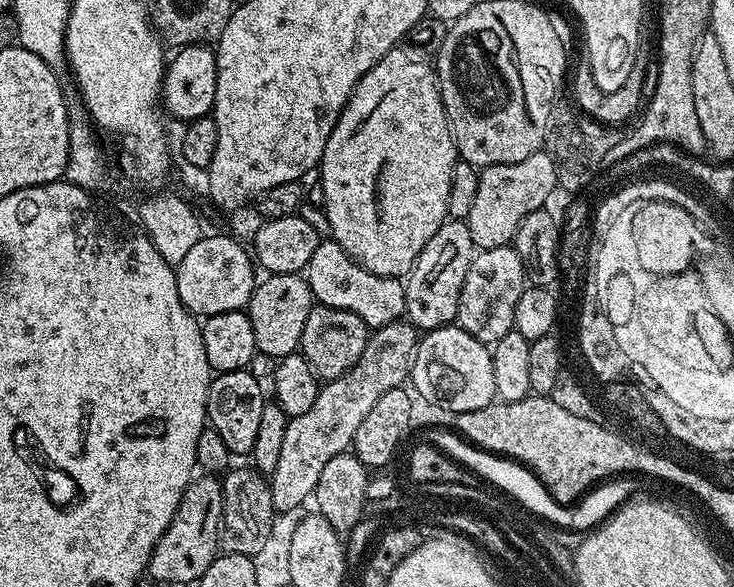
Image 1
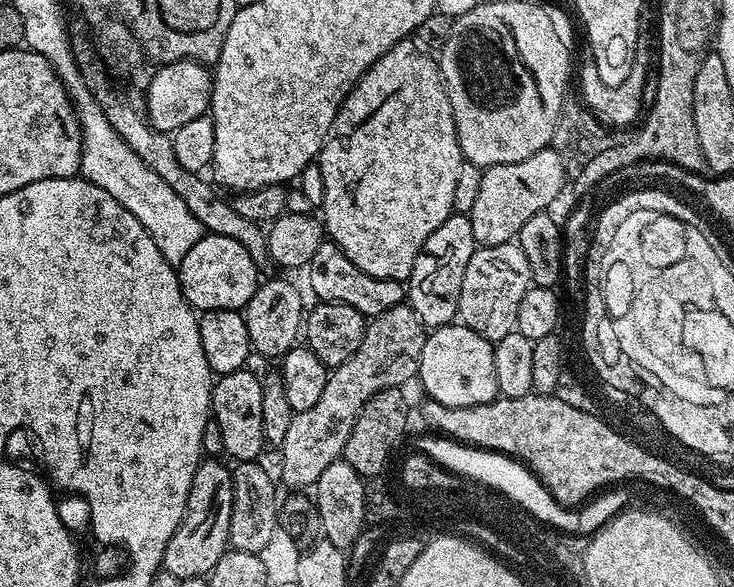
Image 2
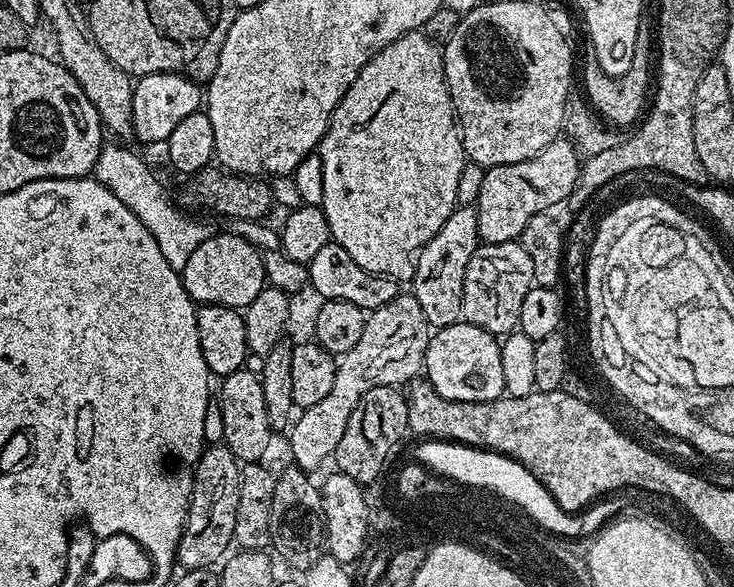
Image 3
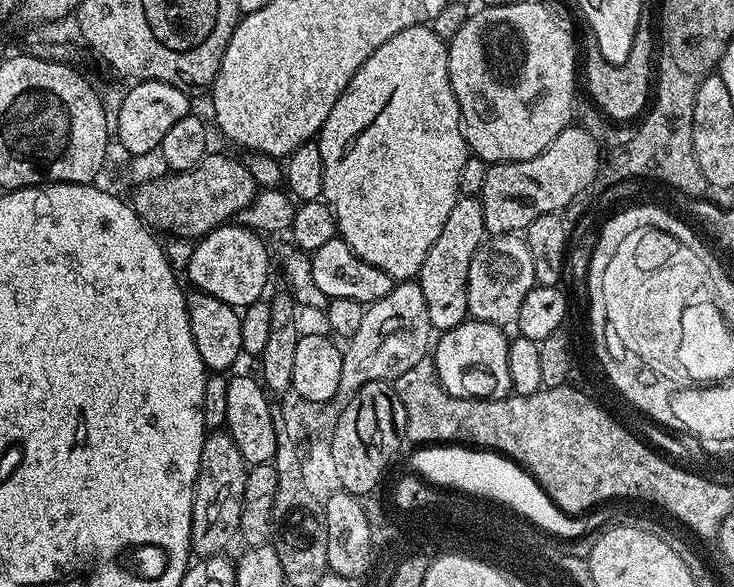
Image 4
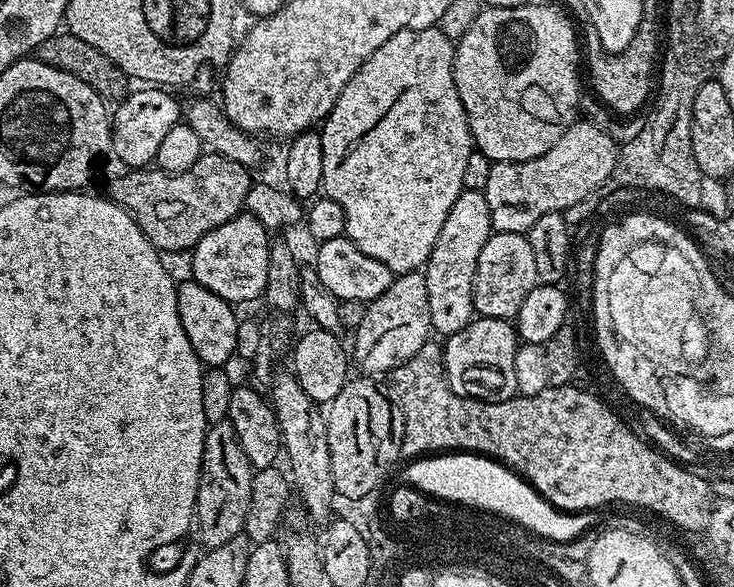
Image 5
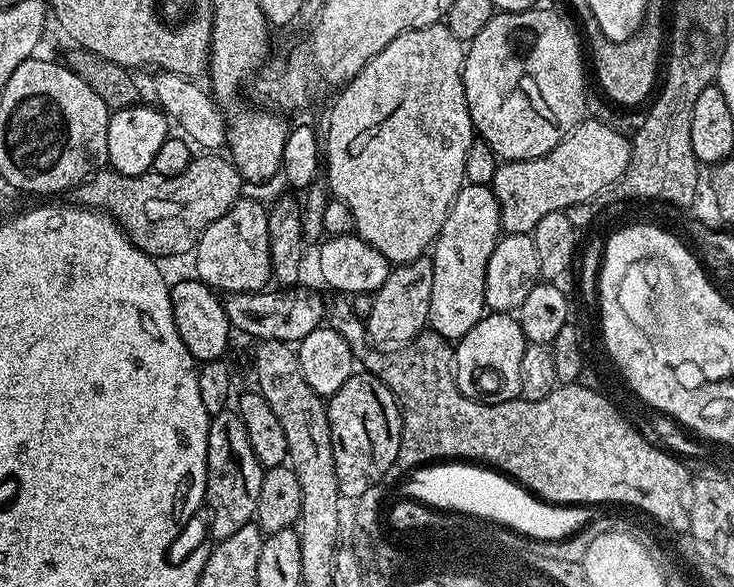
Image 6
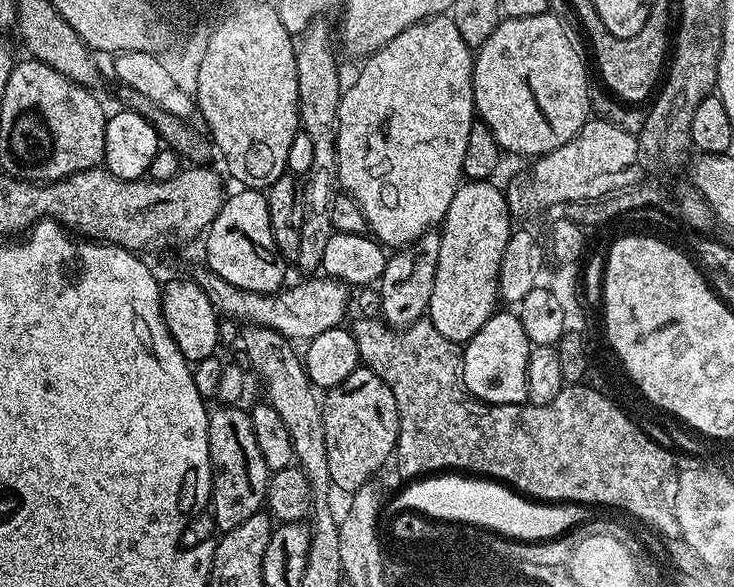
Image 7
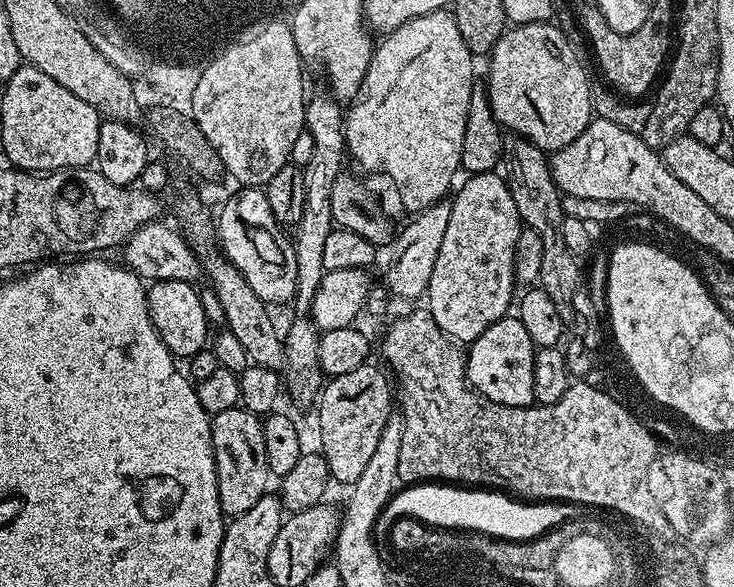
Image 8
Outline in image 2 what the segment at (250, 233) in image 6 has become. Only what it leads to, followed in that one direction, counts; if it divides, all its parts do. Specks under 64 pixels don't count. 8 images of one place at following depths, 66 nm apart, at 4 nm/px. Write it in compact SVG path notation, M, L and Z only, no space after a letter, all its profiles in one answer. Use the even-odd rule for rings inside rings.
M206 234L194 242L190 254L186 254L178 266L178 275L188 305L201 313L227 308L242 310L258 287L258 270L254 266L254 258L250 258L242 242L234 242L234 238L225 236Z

